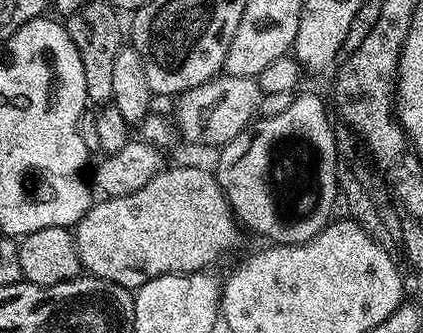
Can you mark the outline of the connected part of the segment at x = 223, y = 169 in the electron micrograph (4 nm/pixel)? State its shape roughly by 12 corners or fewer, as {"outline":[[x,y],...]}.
{"outline":[[300,91],[213,166],[232,215],[275,244],[330,223],[338,148]]}

